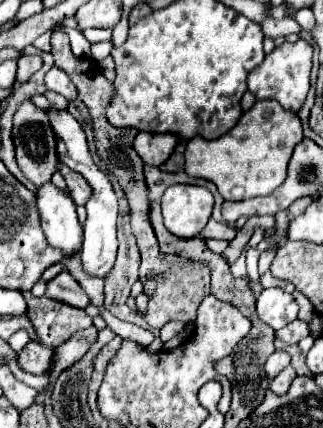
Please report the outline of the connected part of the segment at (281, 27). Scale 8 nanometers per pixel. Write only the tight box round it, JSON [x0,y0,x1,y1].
[261,17,301,39]

